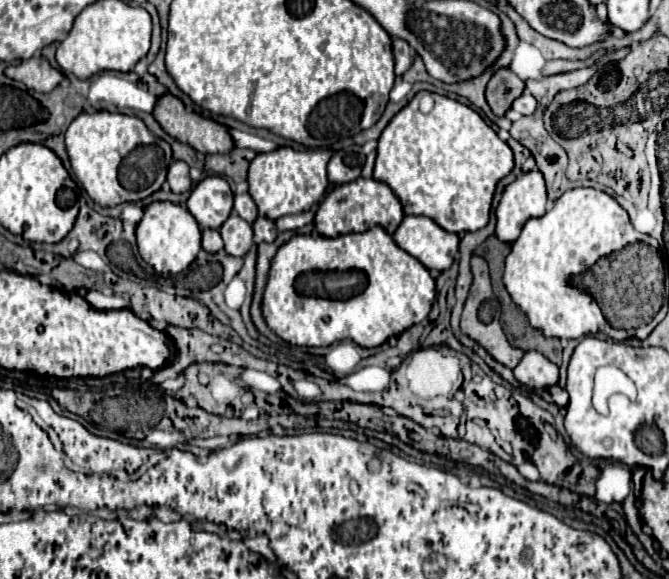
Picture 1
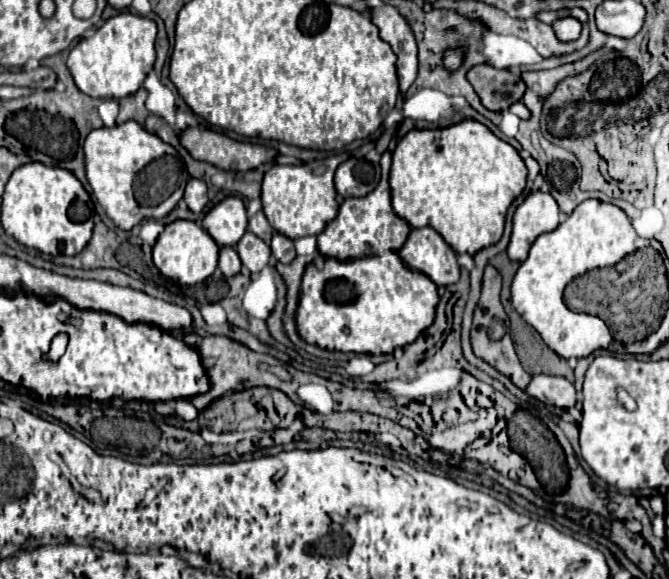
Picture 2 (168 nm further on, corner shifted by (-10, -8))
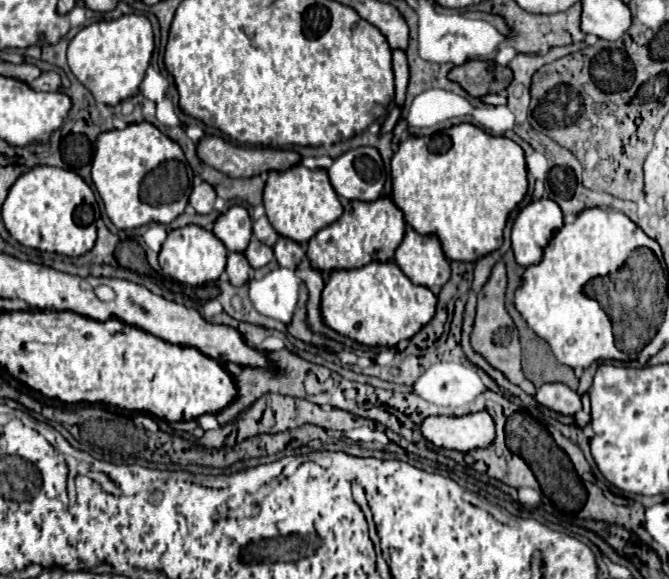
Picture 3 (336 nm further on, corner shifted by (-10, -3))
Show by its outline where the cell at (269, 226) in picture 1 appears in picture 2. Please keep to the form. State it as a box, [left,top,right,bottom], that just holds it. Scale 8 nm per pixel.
[270,234,296,262]

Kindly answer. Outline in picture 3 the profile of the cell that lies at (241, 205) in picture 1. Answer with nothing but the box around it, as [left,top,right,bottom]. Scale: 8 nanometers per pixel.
[254,217,278,247]

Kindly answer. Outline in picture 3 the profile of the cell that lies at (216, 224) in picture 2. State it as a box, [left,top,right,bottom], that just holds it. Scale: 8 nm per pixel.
[214,205,252,253]

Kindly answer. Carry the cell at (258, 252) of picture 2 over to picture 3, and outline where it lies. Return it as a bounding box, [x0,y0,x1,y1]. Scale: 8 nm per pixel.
[244,237,274,269]

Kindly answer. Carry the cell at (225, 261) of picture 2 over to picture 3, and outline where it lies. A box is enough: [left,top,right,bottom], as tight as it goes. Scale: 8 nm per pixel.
[226,253,250,287]

